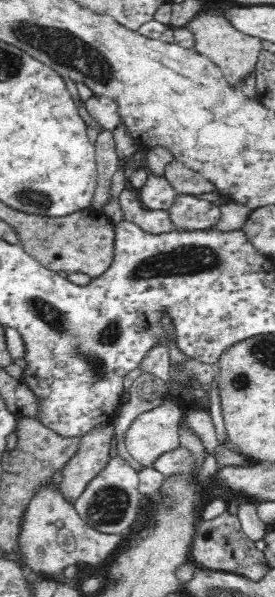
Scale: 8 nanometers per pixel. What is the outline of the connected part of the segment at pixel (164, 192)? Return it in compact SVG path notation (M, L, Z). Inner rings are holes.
M140 144L137 151L141 153L139 166L144 168L148 174L146 183L143 185L141 190L138 191L140 201L146 209L167 210L170 205L174 203L176 197L178 197L177 192L172 188L171 183L166 179L166 177L154 175L151 172L151 169L147 167L145 157L148 154L149 149Z

